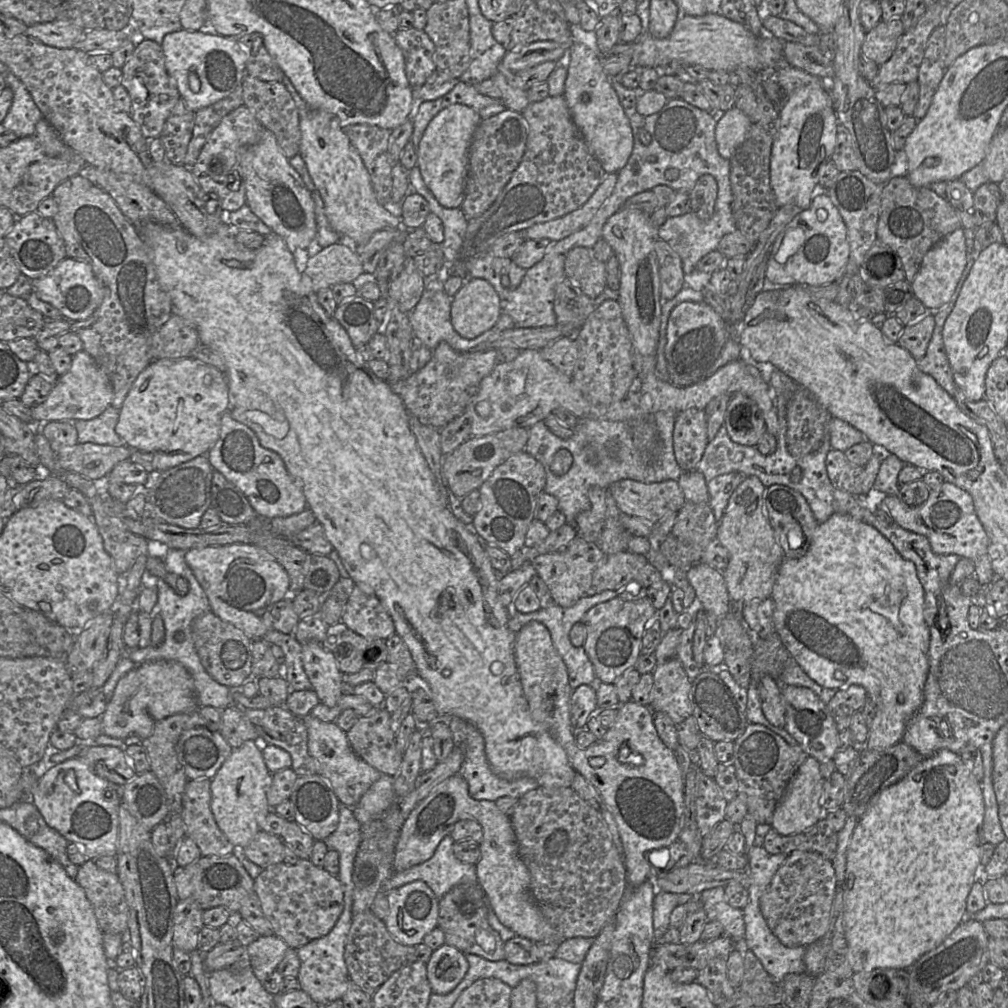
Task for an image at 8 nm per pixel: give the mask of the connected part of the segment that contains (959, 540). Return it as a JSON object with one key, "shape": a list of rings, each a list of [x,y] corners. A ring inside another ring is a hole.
{"shape":[[[944,482],[930,491],[927,501],[917,507],[904,503],[897,496],[878,496],[878,507],[884,509],[900,527],[927,537],[934,553],[955,554],[968,558],[975,565],[974,575],[982,585],[991,585],[996,574],[988,554],[989,538],[979,520],[971,495],[958,486]]]}

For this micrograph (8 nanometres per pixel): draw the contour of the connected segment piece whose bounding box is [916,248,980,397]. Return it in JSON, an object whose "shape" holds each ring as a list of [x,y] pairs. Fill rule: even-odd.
{"shape":[[[973,248],[971,254],[968,255],[967,265],[950,302],[940,310],[934,312],[935,327],[926,354],[924,357],[916,360],[918,368],[922,372],[933,377],[935,381],[952,397],[956,392],[957,386],[953,379],[953,373],[943,343],[943,328],[979,253],[980,252],[976,252]]]}

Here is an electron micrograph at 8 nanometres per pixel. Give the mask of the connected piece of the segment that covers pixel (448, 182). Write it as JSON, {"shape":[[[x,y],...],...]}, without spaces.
{"shape":[[[453,104],[440,111],[428,124],[416,152],[417,166],[427,188],[445,208],[459,208],[464,200],[469,148],[481,121],[479,112],[463,104]]]}

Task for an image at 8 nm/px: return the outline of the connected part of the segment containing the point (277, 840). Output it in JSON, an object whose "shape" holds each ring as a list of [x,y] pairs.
{"shape":[[[260,830],[241,854],[263,870],[283,862],[285,843],[281,837]]]}

